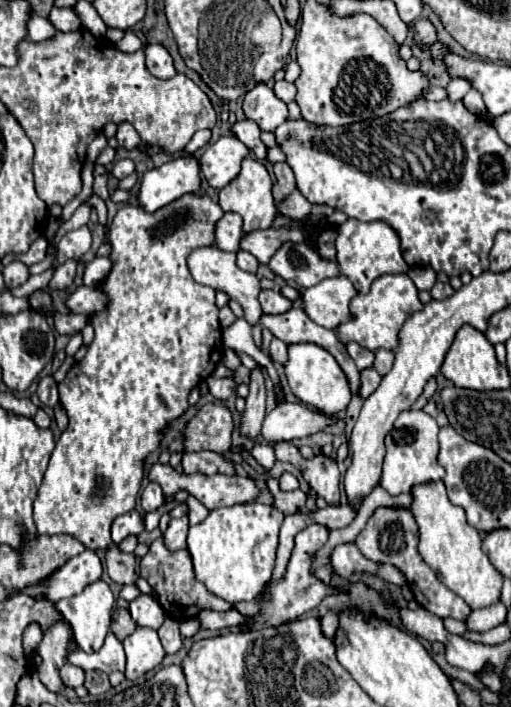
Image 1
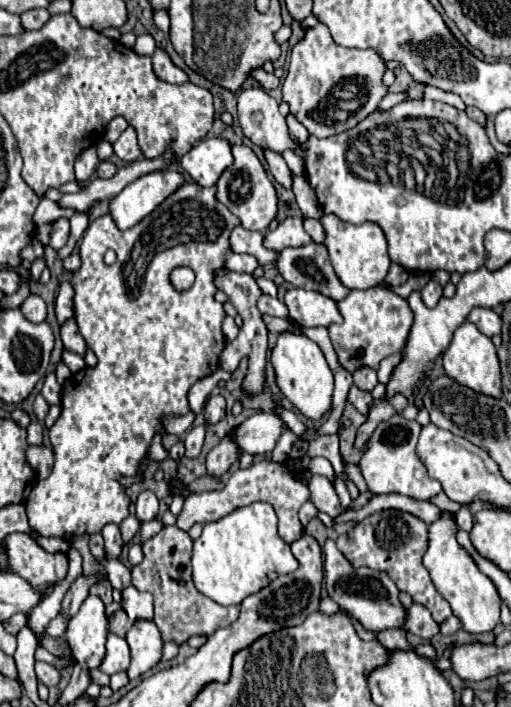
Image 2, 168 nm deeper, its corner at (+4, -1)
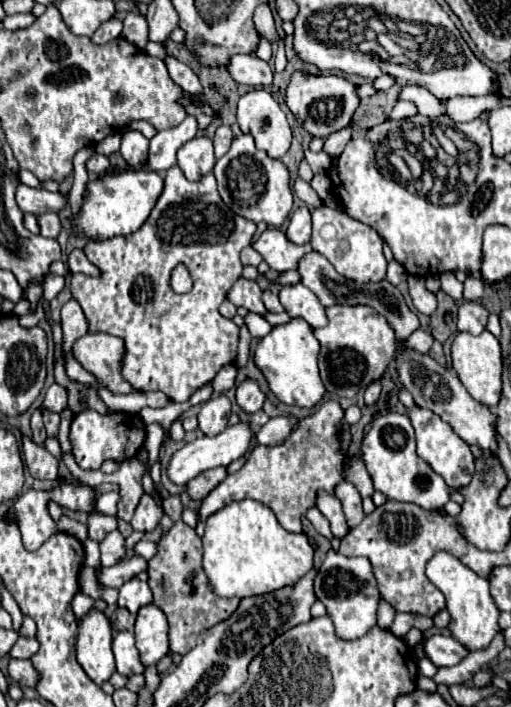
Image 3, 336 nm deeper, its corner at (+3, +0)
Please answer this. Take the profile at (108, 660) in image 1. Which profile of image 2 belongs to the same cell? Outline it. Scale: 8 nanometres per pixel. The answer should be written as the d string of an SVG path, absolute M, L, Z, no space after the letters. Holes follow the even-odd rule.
M108 634L108 642L106 642L106 658L100 666L102 672L106 674L116 674L122 670L128 670L130 666L130 648L126 644L124 638L116 636L116 634Z

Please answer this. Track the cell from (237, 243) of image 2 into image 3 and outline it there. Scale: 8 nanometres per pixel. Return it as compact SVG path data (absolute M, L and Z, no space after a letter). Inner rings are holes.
M265 229L253 243L253 249L267 261L267 265L277 271L289 271L297 267L297 261L311 251L311 245L293 245L287 241L281 229Z

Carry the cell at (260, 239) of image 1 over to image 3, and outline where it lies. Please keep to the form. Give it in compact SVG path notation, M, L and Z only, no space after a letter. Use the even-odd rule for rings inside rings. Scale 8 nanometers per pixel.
M297 207L291 213L285 235L295 245L305 245L311 239L311 213L307 207Z

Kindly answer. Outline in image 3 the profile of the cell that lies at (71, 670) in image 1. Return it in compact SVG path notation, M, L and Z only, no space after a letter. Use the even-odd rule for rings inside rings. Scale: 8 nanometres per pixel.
M9 661L9 675L15 679L21 687L37 687L39 683L39 671L35 671L35 665L31 661Z

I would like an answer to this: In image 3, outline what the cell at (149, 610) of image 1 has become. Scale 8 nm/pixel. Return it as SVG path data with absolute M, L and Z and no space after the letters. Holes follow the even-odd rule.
M131 579L123 583L123 587L119 589L119 607L129 609L131 615L137 615L137 611L149 605L151 601L153 601L153 595L151 595L149 585L139 579Z

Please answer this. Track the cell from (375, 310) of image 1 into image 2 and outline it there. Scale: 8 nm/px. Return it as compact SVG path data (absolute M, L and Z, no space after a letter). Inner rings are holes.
M378 286L368 290L352 290L350 296L338 302L338 310L344 320L340 326L330 324L328 336L332 340L340 366L350 374L360 368L378 370L380 360L402 350L414 320L414 314L404 298L396 296L394 292L386 292Z

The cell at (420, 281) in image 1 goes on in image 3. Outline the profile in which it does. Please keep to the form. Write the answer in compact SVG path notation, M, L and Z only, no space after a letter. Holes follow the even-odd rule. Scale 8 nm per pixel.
M309 251L307 255L303 255L303 259L299 259L297 271L299 271L299 275L301 275L301 283L303 283L305 287L309 287L309 289L319 297L319 301L321 301L325 307L331 307L331 305L335 305L335 303L339 303L339 305L371 305L373 309L377 309L381 315L387 317L389 325L395 329L395 333L397 333L399 339L405 339L405 337L409 337L415 329L419 329L419 319L417 319L417 315L413 315L413 313L407 309L401 291L399 291L395 285L391 285L389 281L385 281L385 279L379 281L379 283L357 285L357 283L353 283L353 281L341 277L341 275L331 267L331 263L329 263L323 255L319 255L317 251Z

